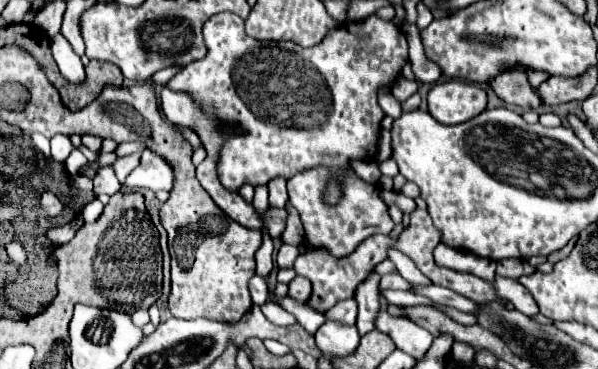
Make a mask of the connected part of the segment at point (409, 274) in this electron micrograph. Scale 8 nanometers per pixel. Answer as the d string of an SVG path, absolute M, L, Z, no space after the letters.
M389 248L389 260L395 264L395 268L399 270L399 274L401 274L407 282L411 282L411 284L431 284L431 282L415 268L415 264L413 264L405 254L401 254L399 250Z

